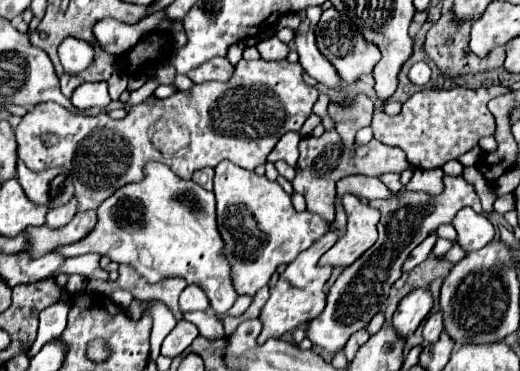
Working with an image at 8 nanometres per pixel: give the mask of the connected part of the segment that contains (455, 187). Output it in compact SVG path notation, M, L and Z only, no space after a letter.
M446 176L444 178L444 192L440 196L428 196L424 192L402 192L400 198L388 198L388 200L370 200L372 208L378 208L382 212L378 232L380 238L372 248L368 248L354 264L350 264L334 282L326 296L326 308L324 312L310 322L310 328L306 336L312 340L312 344L320 346L328 354L336 354L344 348L346 338L350 338L352 332L368 326L368 322L374 318L374 314L384 306L388 298L388 290L392 284L402 276L402 264L410 256L410 252L428 236L432 234L440 224L452 222L456 212L464 206L474 208L476 212L482 212L480 198L472 184L468 184L462 176Z

